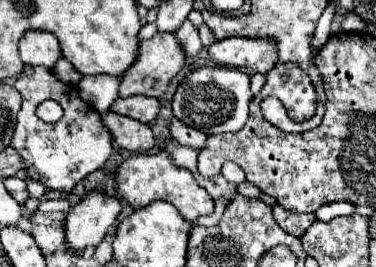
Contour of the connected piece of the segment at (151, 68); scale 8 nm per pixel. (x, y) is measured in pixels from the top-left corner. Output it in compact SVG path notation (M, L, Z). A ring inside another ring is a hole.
M156 32L150 40L142 40L140 42L138 60L122 76L120 96L134 96L134 94L160 96L160 94L164 94L166 86L182 70L184 62L186 62L186 54L184 54L182 46L178 44L176 34L174 32Z

